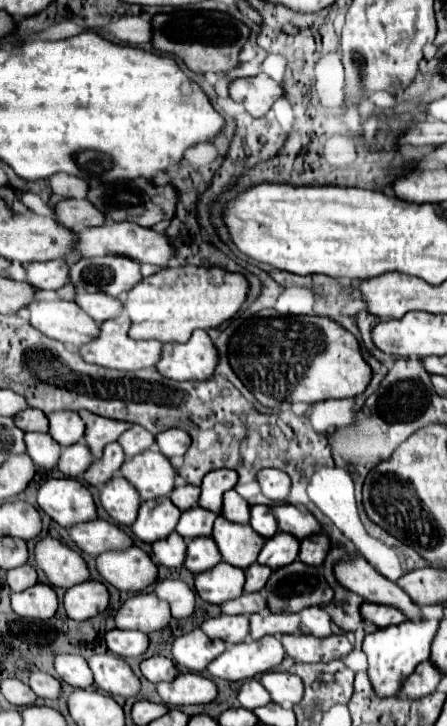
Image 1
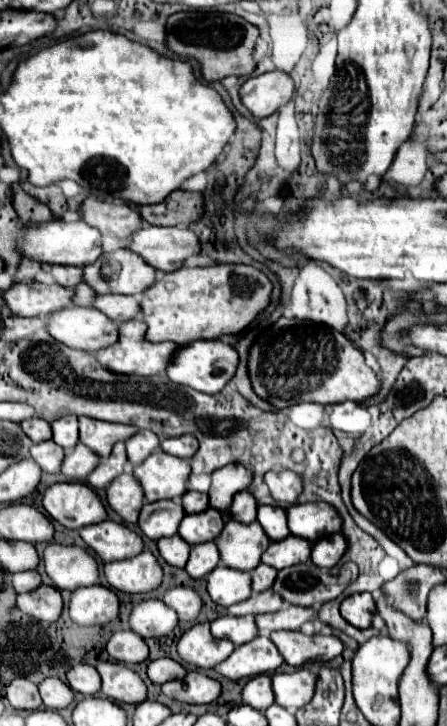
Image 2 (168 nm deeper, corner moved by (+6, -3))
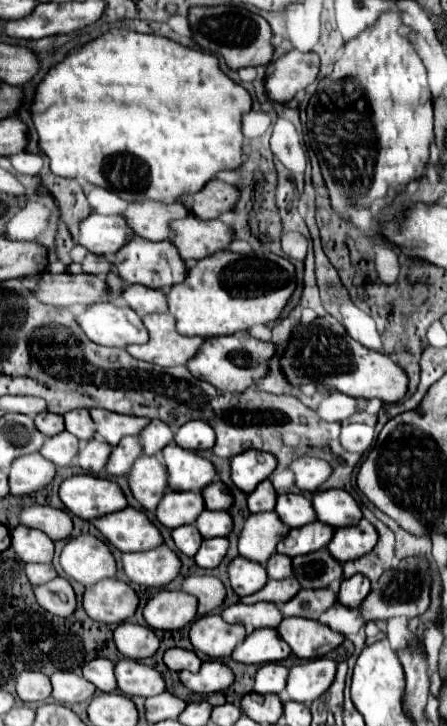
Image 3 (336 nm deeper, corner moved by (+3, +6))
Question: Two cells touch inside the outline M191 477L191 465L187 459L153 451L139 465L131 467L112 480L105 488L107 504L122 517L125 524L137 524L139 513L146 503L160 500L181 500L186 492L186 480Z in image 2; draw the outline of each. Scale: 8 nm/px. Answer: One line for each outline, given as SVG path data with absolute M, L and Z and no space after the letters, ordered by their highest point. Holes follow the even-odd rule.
M153 451L139 465L130 469L140 483L146 503L160 500L181 500L186 492L186 480L191 477L191 465L187 459Z
M126 470L105 488L107 504L122 517L125 524L137 524L139 513L146 504L140 483Z

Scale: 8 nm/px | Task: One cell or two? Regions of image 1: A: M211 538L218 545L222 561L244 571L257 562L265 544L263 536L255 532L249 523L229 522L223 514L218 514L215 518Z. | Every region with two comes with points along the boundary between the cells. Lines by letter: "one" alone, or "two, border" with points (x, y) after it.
A: one

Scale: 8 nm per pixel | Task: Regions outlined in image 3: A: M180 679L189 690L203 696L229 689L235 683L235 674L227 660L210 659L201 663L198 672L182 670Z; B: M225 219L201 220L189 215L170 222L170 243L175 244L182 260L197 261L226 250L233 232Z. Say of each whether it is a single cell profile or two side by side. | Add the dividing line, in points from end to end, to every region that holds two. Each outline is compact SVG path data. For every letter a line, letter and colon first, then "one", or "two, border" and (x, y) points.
A: one
B: one

